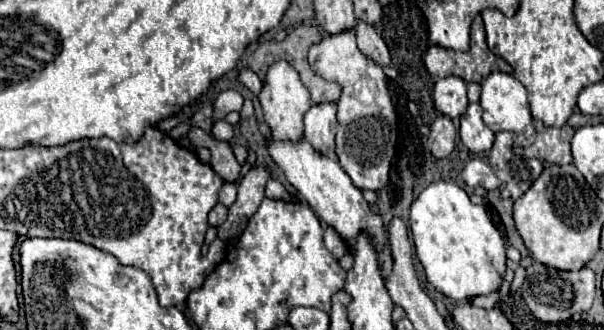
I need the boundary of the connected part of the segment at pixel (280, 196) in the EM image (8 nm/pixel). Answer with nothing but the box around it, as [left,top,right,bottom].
[265,180,295,200]

